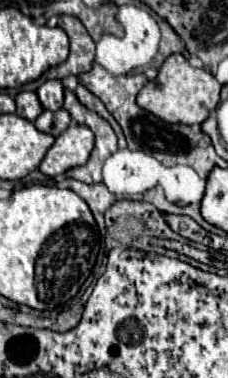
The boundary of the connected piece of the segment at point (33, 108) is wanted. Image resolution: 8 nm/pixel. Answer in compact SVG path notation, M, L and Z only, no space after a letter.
M22 91L16 95L16 113L28 121L34 121L42 113L42 105L38 103L38 95L32 91Z

